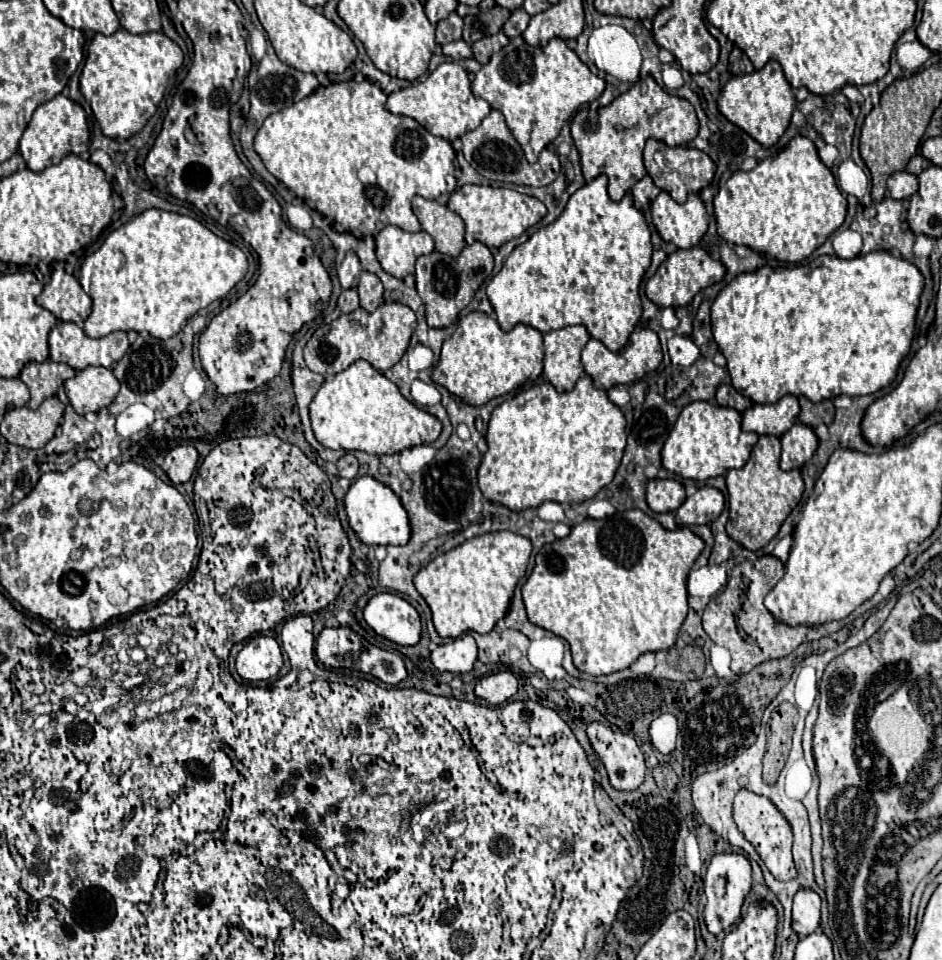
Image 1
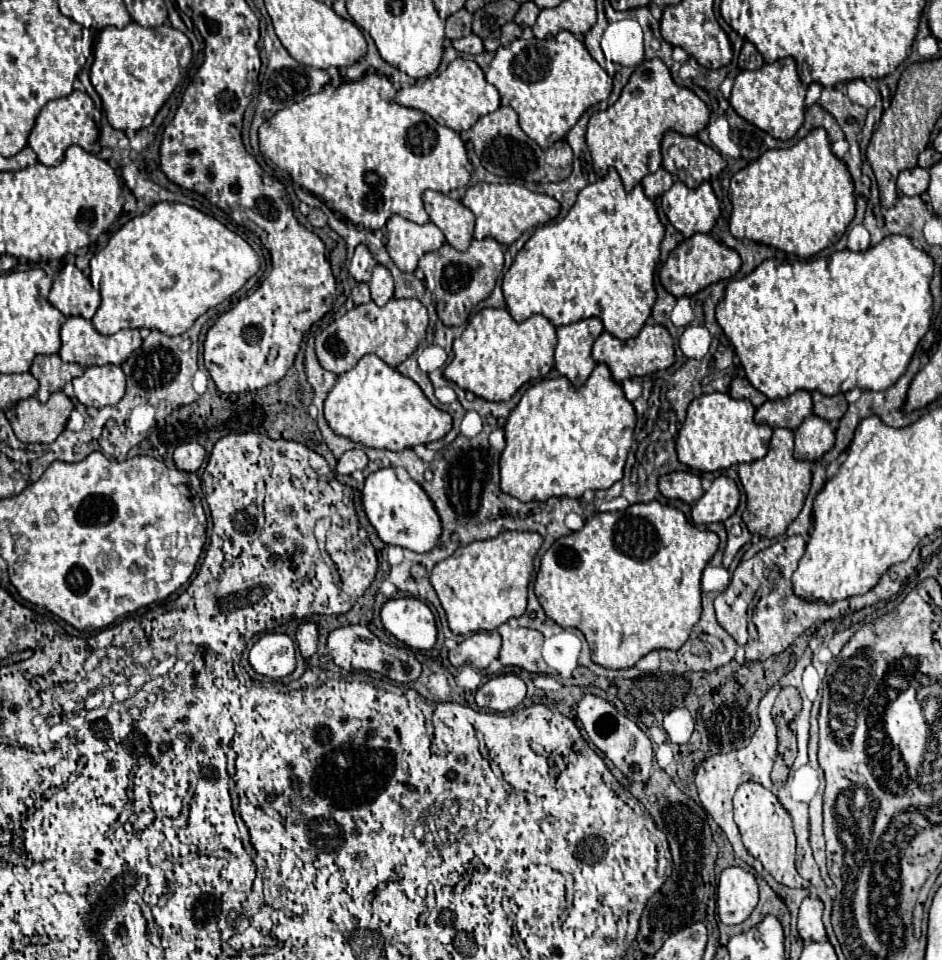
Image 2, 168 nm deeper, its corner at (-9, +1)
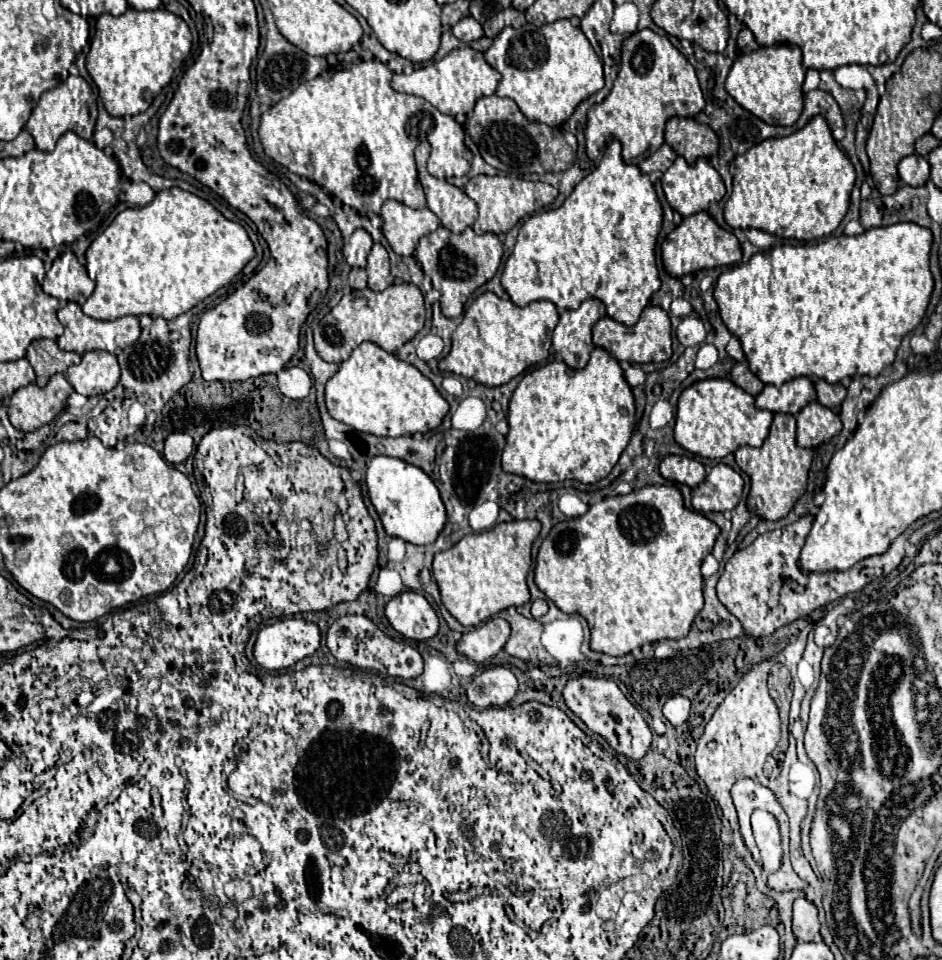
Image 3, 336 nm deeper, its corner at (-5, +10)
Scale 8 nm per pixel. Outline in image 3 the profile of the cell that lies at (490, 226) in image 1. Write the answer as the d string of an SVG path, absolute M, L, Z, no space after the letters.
M476 175L472 177L466 187L464 187L466 195L472 197L478 205L478 219L474 223L474 231L476 233L494 233L494 235L502 235L508 233L522 217L528 217L532 213L536 213L538 209L550 205L556 195L558 189L548 185L548 183L532 183L532 181L524 181L518 177L508 177L508 175Z

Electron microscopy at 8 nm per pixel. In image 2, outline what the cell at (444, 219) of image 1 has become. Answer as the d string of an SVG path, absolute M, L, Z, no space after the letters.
M434 190L424 192L424 206L430 222L442 230L446 242L456 250L468 250L474 234L474 214L462 202Z

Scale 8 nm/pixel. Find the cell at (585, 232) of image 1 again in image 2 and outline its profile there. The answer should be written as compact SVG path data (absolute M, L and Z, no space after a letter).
M610 170L604 178L580 190L576 204L564 220L536 228L514 258L510 270L504 274L502 292L506 298L506 308L516 322L524 322L532 314L542 314L554 326L566 326L582 318L596 316L602 320L604 330L618 340L634 338L646 324L656 300L654 268L660 258L662 238L664 226L642 186L636 184L634 190L626 194L618 172Z

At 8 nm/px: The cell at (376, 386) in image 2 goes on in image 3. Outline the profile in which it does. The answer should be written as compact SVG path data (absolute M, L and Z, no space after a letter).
M372 341L360 343L326 383L330 415L356 431L378 437L400 437L436 429L448 413L448 401L414 365L384 351Z

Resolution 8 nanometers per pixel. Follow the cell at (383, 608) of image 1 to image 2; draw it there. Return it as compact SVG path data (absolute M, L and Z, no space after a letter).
M390 598L380 612L382 624L410 648L430 650L436 642L436 624L430 608L418 598Z

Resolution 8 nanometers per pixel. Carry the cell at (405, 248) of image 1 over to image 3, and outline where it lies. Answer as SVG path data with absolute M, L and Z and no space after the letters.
M384 201L380 217L384 221L382 231L394 249L394 253L408 257L414 253L420 237L440 227L438 217L428 209L412 209L400 201Z

